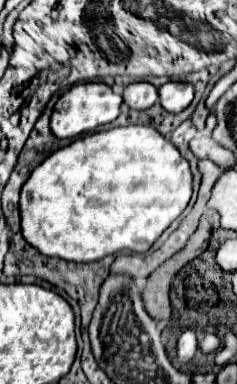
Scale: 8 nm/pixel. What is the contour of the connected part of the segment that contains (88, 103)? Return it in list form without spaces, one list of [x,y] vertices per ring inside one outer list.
[[[88,81],[88,83],[72,85],[54,105],[54,111],[52,111],[52,117],[50,117],[50,129],[60,139],[90,133],[100,125],[112,123],[120,115],[120,105],[122,105],[122,97],[116,95],[104,83],[90,83]]]

